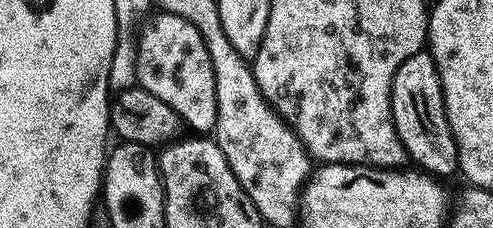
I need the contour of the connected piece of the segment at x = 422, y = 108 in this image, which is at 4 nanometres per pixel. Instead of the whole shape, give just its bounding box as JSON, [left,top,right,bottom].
[391,49,455,177]

